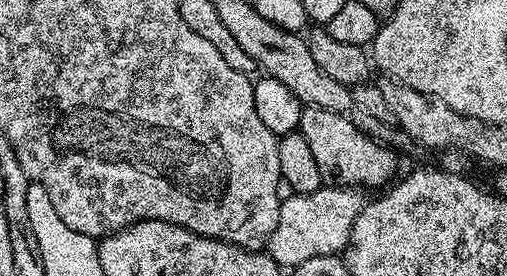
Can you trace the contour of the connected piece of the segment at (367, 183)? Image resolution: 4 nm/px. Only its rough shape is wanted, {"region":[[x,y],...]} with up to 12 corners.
{"region":[[302,107],[326,185],[384,189],[398,153],[343,114]]}

